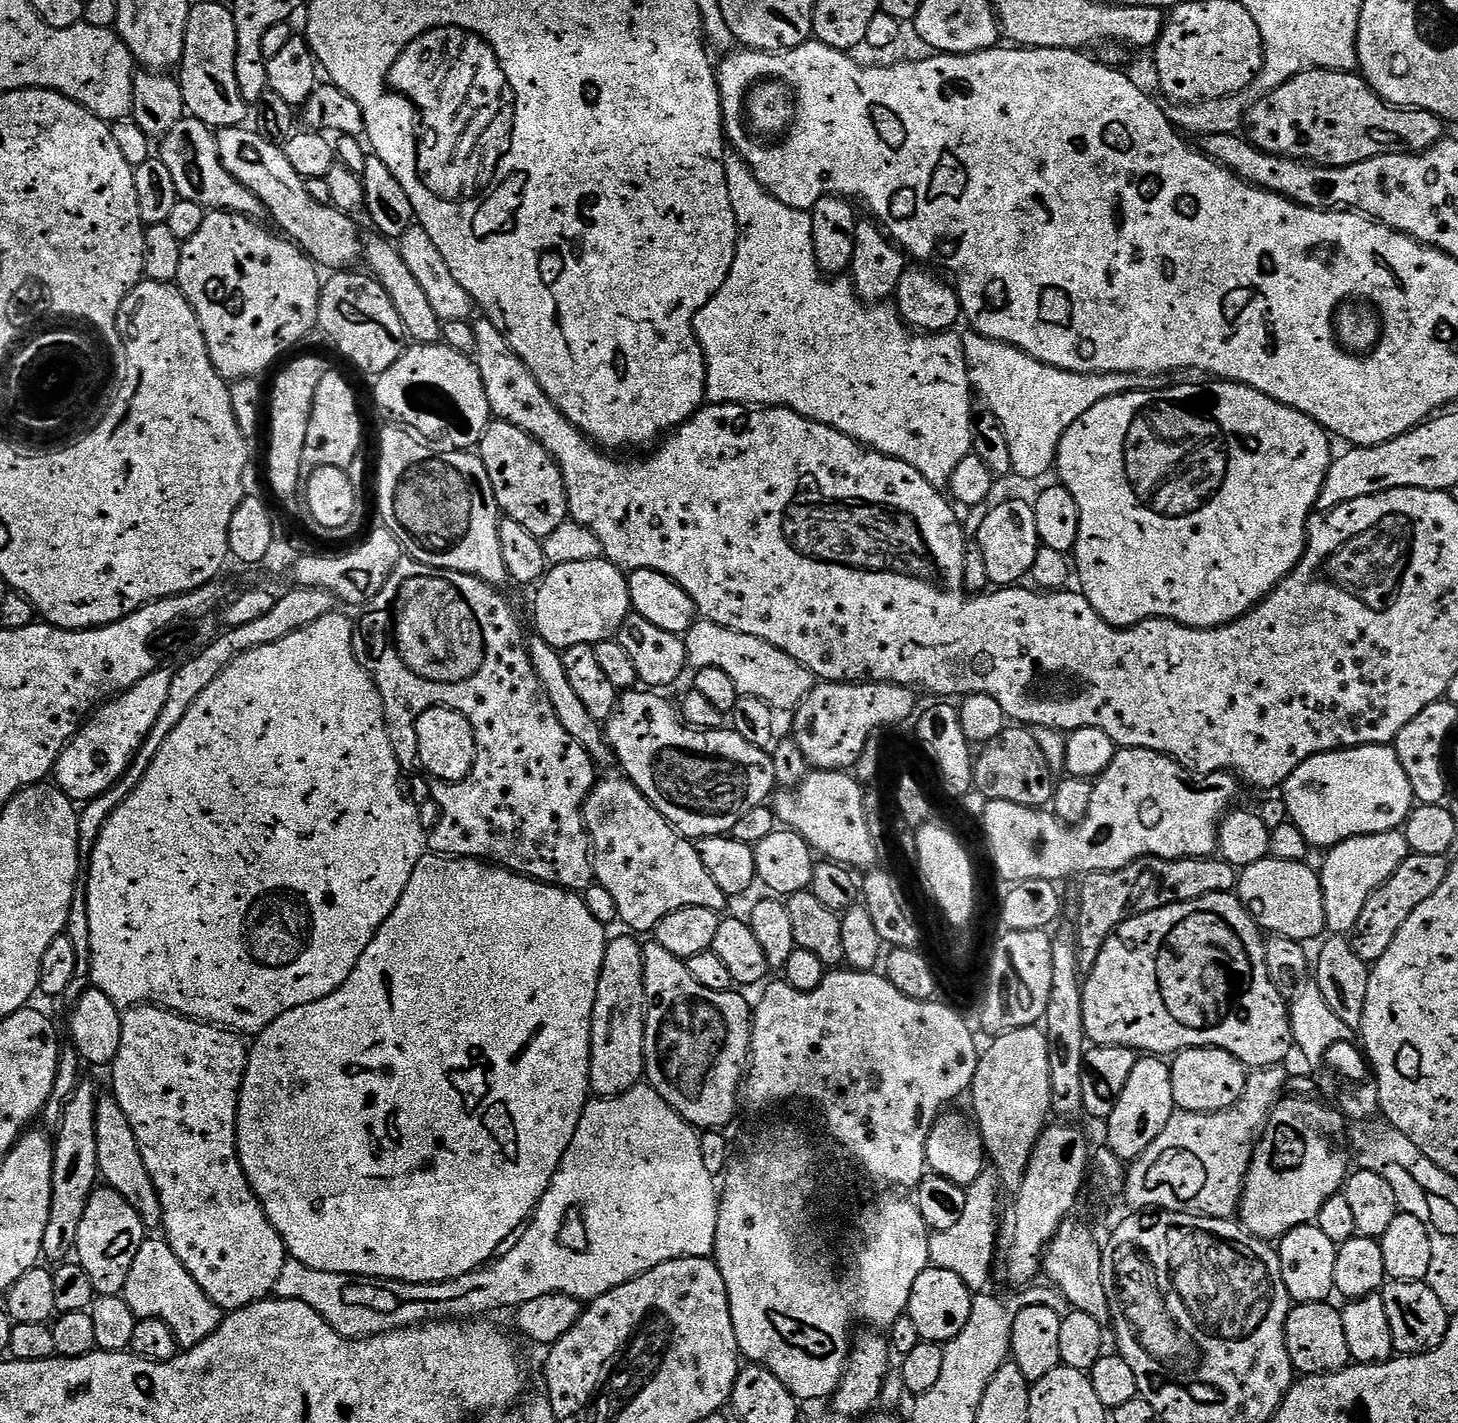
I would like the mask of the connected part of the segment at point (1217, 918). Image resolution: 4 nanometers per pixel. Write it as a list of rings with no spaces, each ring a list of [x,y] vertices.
[[[1231,892],[1206,894],[1199,896],[1197,900],[1187,900],[1181,904],[1167,904],[1165,908],[1150,910],[1146,914],[1122,922],[1122,926],[1118,926],[1116,931],[1105,940],[1094,966],[1087,969],[1082,980],[1084,986],[1082,1018],[1085,1037],[1096,1046],[1132,1048],[1138,1054],[1151,1054],[1161,1058],[1171,1057],[1177,1052],[1185,1052],[1188,1048],[1217,1048],[1234,1054],[1234,1058],[1238,1058],[1238,1062],[1242,1062],[1248,1070],[1275,1068],[1283,1065],[1285,1063],[1283,1060],[1294,1052],[1292,1023],[1288,1017],[1290,1004],[1282,998],[1282,994],[1278,994],[1278,990],[1274,990],[1274,982],[1270,982],[1270,974],[1266,974],[1264,942],[1265,937],[1262,935],[1262,929],[1256,925],[1256,919],[1244,909],[1240,897]]]

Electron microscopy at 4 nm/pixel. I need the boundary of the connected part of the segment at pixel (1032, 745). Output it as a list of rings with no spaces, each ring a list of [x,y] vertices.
[[[1006,726],[1003,731],[1001,731],[998,735],[996,735],[994,738],[987,741],[985,745],[981,747],[981,750],[979,751],[981,754],[978,754],[975,757],[974,763],[973,763],[973,785],[975,786],[975,789],[979,790],[979,792],[984,796],[983,799],[989,800],[996,800],[996,801],[1006,801],[1006,802],[1014,802],[1016,805],[1026,805],[1028,807],[1045,807],[1046,805],[1049,805],[1053,801],[1054,792],[1055,792],[1055,783],[1053,780],[1051,781],[1051,778],[1053,776],[1052,769],[1049,766],[1049,763],[1046,762],[1046,756],[1042,752],[1042,748],[1038,746],[1038,742],[1031,734],[1031,731],[1024,726]]]

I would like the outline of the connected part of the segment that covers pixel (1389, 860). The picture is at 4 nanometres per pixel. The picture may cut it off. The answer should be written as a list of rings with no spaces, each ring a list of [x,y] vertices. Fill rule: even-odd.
[[[1403,831],[1366,834],[1350,838],[1327,849],[1324,865],[1319,865],[1322,898],[1326,906],[1326,929],[1332,934],[1351,934],[1366,907],[1370,894],[1374,894],[1406,862],[1410,855]]]

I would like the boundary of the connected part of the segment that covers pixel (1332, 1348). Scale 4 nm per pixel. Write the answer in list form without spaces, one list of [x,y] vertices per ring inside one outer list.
[[[1332,1302],[1323,1304],[1296,1304],[1286,1318],[1286,1350],[1293,1369],[1301,1377],[1325,1376],[1341,1372],[1353,1363],[1350,1346],[1346,1343],[1346,1330],[1342,1326],[1342,1311]]]

